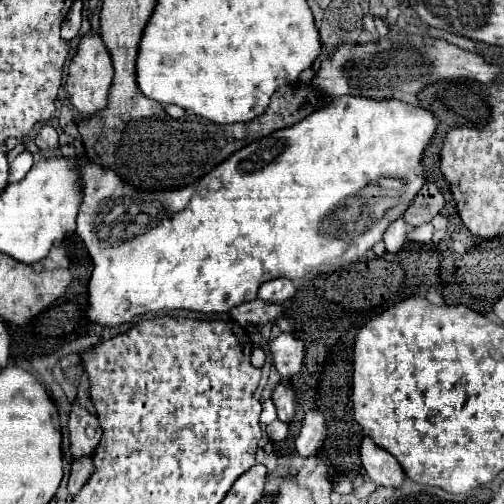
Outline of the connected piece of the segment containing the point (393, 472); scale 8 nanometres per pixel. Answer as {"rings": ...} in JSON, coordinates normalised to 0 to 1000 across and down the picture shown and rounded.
{"rings":[[[722,867],[714,883],[714,911],[726,931],[726,942],[746,958],[762,966],[794,966],[806,950],[806,938],[798,935],[794,919],[770,899],[746,887],[746,879],[730,867]]]}

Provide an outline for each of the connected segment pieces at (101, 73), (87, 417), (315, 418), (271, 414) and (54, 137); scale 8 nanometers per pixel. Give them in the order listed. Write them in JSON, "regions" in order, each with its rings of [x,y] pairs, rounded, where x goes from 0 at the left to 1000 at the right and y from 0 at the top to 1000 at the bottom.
{"regions":[[[[179,62],[175,69],[167,69],[155,85],[151,109],[139,125],[139,141],[135,141],[135,161],[131,161],[131,181],[135,181],[135,196],[143,204],[143,212],[163,228],[163,232],[183,232],[194,220],[210,216],[210,200],[214,200],[214,181],[222,169],[222,121],[218,109],[198,77],[194,65]]],[[[147,804],[139,815],[135,859],[139,859],[139,903],[147,915],[167,903],[183,903],[187,887],[202,871],[202,851],[194,843],[194,831],[155,804]]],[[[627,812],[611,815],[603,823],[603,835],[599,835],[595,863],[583,875],[591,903],[599,903],[599,907],[627,903],[631,891],[639,887],[643,871],[647,871],[647,835],[643,835],[643,823],[635,815],[627,815]]],[[[532,792],[532,796],[524,796],[524,800],[520,800],[516,839],[532,843],[532,839],[540,839],[544,831],[548,831],[548,808],[544,808],[544,796],[540,796],[540,792]]],[[[91,248],[79,256],[79,264],[67,276],[69,286],[83,300],[115,300],[115,264],[107,252]]]]}

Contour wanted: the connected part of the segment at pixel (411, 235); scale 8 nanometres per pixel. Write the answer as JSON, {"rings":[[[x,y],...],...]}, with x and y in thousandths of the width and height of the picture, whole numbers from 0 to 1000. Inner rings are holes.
{"rings":[[[841,442],[841,446],[829,446],[829,450],[817,450],[810,458],[810,474],[817,478],[829,478],[829,482],[853,482],[857,478],[857,442]]]}

